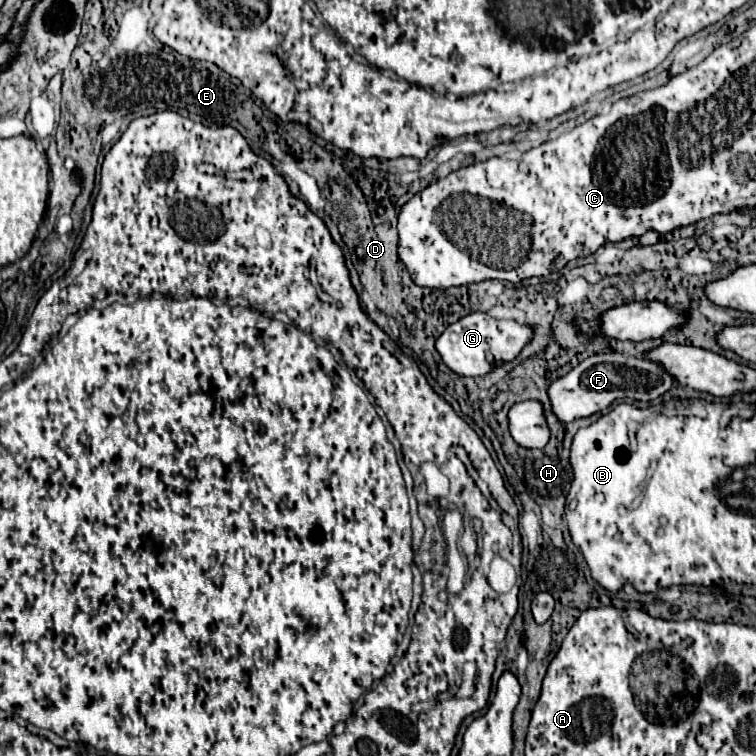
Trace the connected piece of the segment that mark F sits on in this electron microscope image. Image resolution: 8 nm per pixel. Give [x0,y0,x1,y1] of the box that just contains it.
[549,352,679,422]

